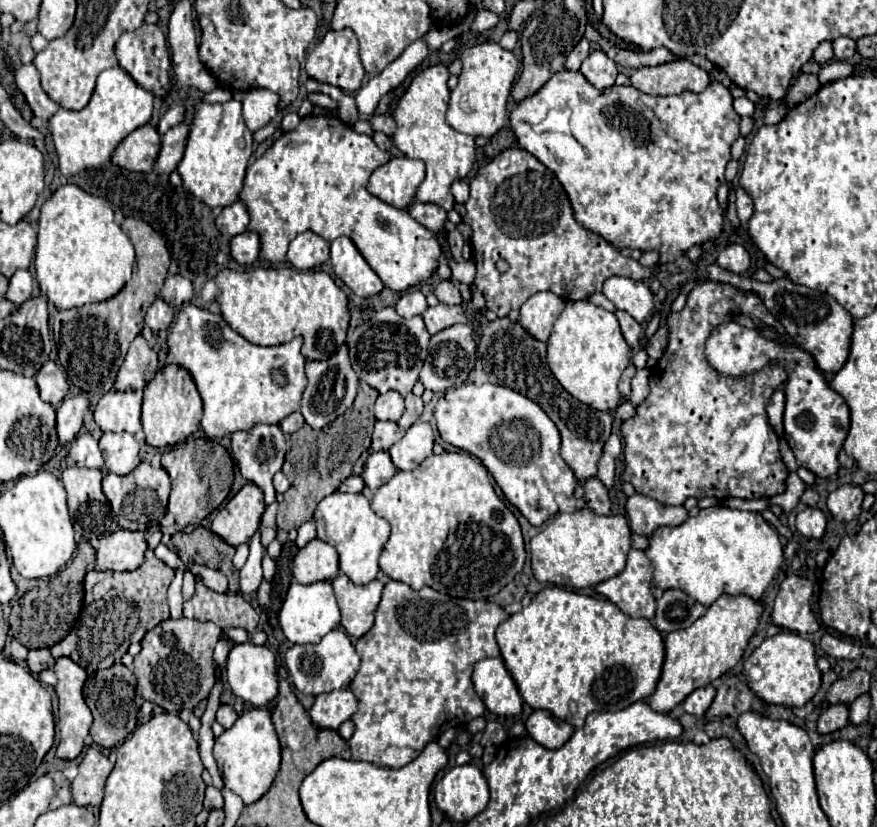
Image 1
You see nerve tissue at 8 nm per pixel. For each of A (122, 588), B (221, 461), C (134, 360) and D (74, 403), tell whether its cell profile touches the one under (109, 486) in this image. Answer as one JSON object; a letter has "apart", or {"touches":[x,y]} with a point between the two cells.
{"A":"apart","B":{"touches":[166,471]},"C":"apart","D":"apart"}

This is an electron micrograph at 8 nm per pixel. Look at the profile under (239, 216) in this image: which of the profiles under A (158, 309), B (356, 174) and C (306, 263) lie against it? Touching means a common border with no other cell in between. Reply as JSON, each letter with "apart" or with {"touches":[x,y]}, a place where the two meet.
{"A":"apart","B":{"touches":[247,211]},"C":"apart"}

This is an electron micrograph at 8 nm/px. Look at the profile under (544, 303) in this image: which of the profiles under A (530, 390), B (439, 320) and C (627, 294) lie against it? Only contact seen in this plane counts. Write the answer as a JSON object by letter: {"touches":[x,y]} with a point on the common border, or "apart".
{"A":{"touches":[531,333]},"B":"apart","C":"apart"}

